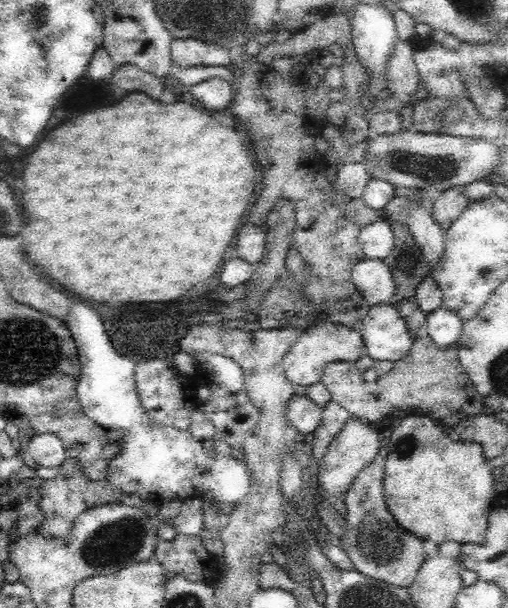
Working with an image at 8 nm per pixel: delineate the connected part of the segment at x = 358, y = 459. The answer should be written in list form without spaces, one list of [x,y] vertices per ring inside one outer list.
[[[348,419],[342,431],[332,440],[327,451],[319,459],[318,489],[323,496],[331,500],[344,497],[345,492],[352,489],[359,474],[375,460],[382,445],[382,437],[370,424],[364,424],[358,419]]]

